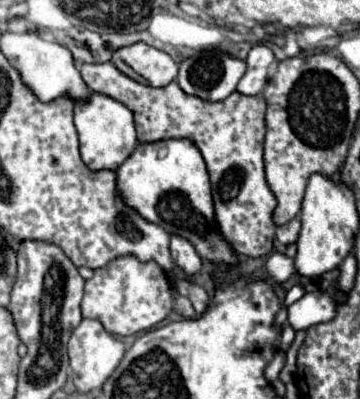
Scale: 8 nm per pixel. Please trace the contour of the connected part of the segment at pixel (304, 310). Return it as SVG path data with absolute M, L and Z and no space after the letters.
M312 291L288 307L288 323L294 331L326 323L336 315L336 299L332 291Z

